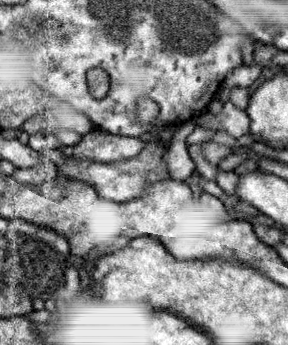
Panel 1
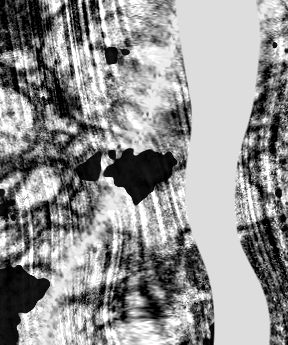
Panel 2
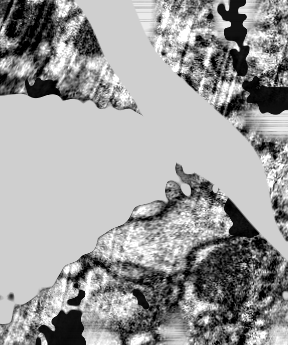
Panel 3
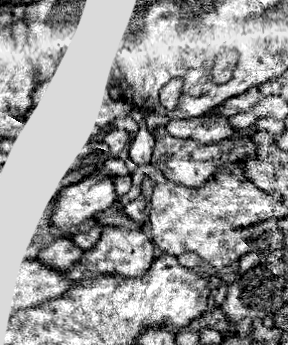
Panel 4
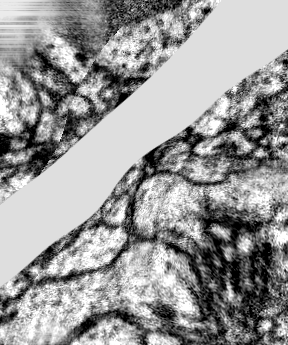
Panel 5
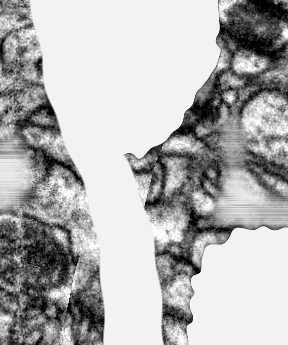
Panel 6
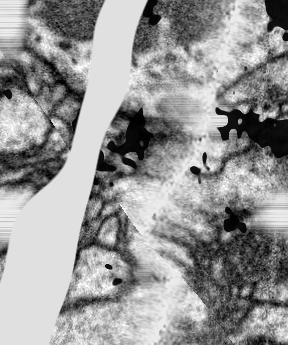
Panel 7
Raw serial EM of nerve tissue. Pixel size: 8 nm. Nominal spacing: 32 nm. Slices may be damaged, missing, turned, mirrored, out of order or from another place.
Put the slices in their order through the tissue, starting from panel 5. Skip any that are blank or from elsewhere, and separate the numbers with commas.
5, 7, 1, 4, 3, 2, 6

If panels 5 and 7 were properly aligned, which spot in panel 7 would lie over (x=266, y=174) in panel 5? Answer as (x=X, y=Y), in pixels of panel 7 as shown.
(x=258, y=156)

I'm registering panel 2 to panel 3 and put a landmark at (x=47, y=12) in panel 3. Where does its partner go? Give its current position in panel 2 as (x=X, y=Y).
(x=34, y=12)

